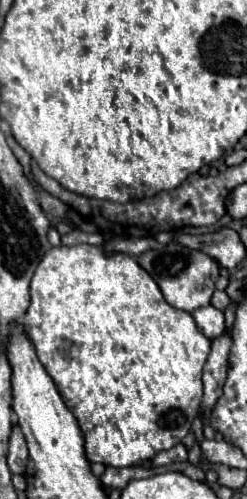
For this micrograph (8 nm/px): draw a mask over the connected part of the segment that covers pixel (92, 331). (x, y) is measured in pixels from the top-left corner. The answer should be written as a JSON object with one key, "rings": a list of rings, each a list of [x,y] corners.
{"rings":[[[77,244],[71,248],[67,248],[67,246],[51,248],[43,256],[43,260],[39,262],[39,266],[33,274],[31,306],[23,318],[23,328],[25,328],[27,338],[35,346],[37,358],[45,366],[47,374],[53,378],[63,402],[67,404],[67,408],[73,412],[73,416],[79,422],[79,428],[85,436],[85,452],[87,452],[89,462],[101,462],[105,466],[115,466],[115,468],[137,466],[137,464],[143,464],[145,460],[151,460],[157,452],[179,444],[191,430],[191,424],[193,424],[195,416],[199,414],[199,406],[201,406],[201,398],[203,398],[201,374],[203,374],[203,366],[205,366],[209,350],[211,350],[211,340],[197,330],[191,314],[183,314],[181,310],[177,310],[165,302],[155,280],[129,254],[107,256],[99,246],[91,246],[91,244]]]}

